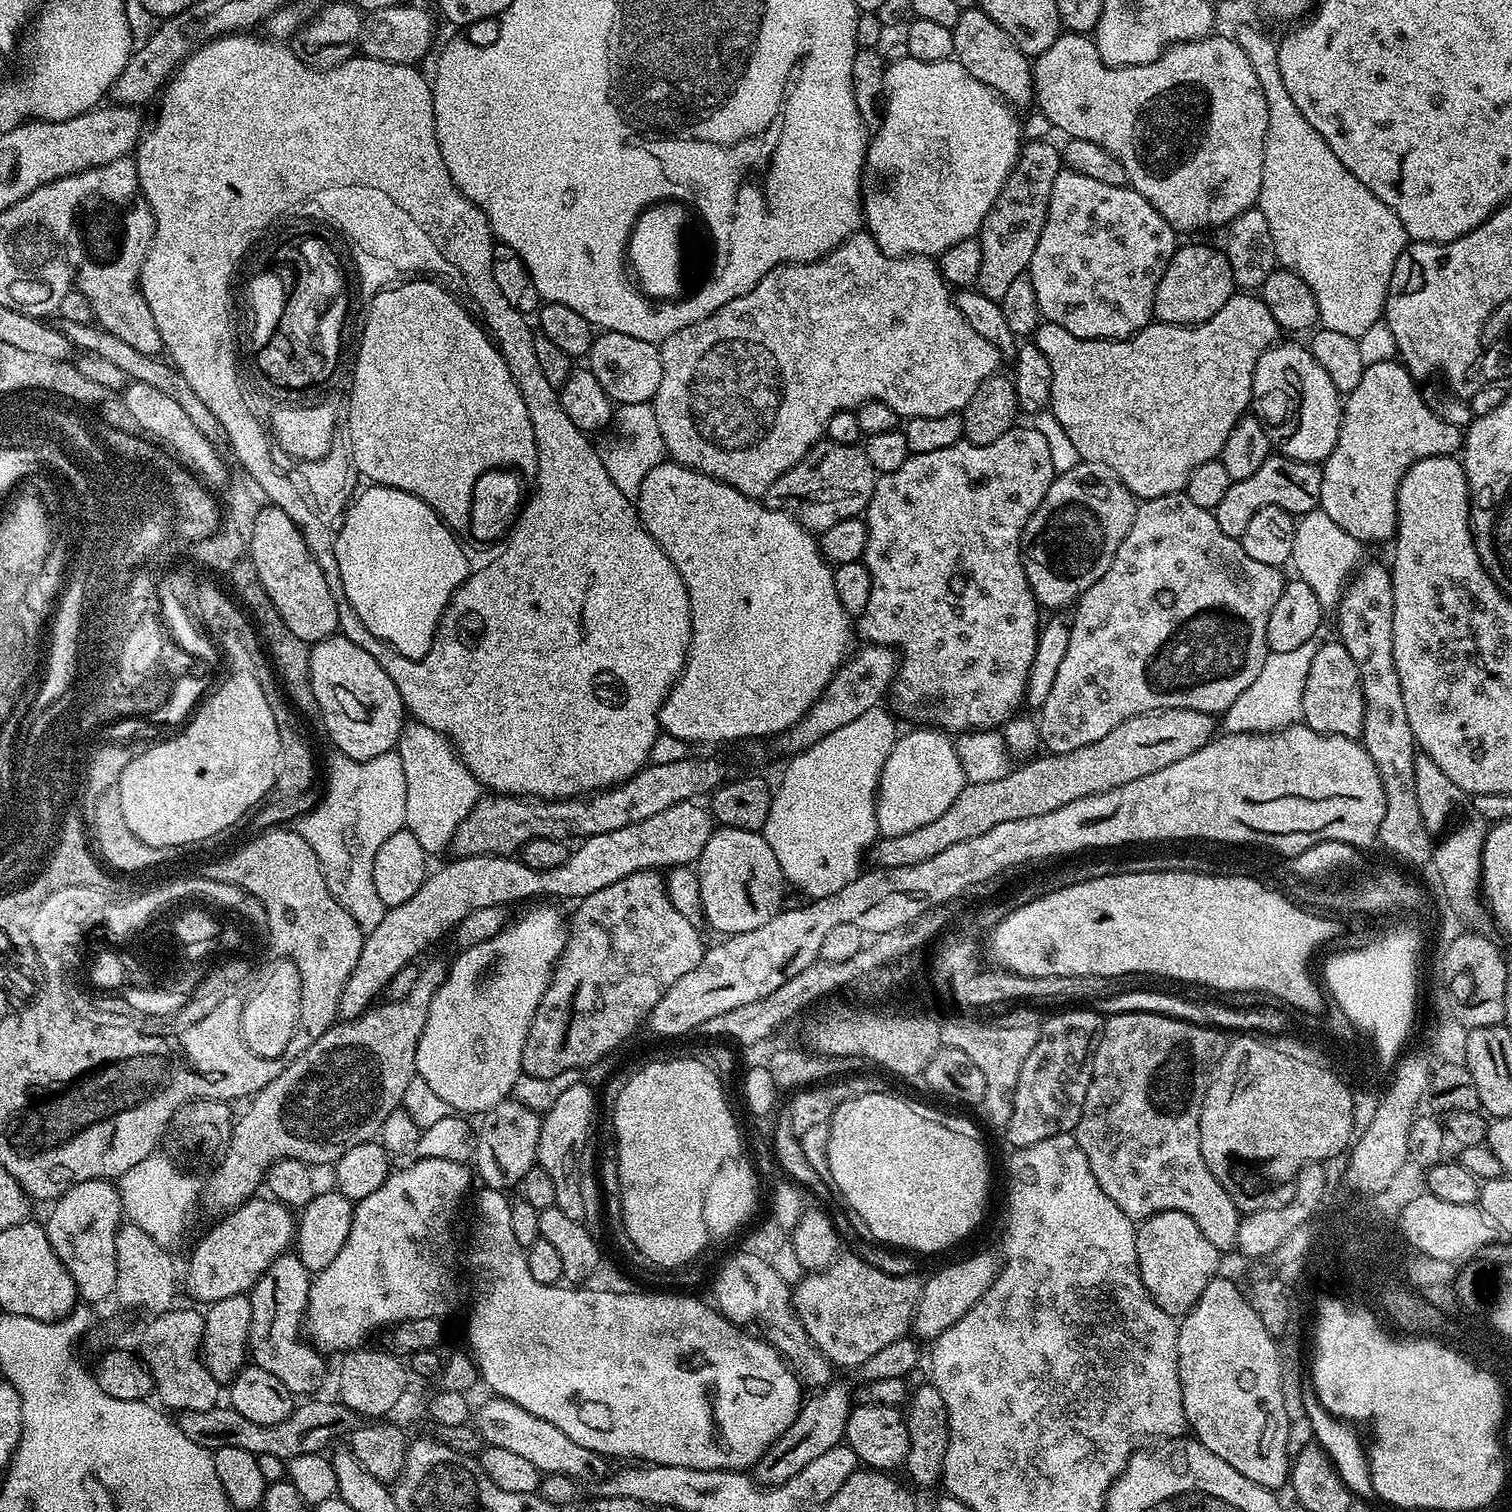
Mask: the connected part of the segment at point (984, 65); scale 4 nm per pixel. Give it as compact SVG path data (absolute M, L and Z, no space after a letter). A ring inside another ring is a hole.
M965 8L961 11L958 22L951 28L954 38L954 56L978 82L990 86L1009 105L1032 104L1034 100L1034 85L1032 82L1033 65L1024 51L1012 41L1010 34L998 26L985 14L984 9Z

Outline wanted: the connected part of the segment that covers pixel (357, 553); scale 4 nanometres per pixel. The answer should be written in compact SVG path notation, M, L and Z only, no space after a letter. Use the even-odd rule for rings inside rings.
M369 485L361 495L355 497L349 511L341 521L342 528L337 531L335 542L335 557L338 560L339 573L342 577L343 589L346 590L347 600L354 606L355 612L359 616L359 620L363 622L368 630L375 637L384 643L388 643L396 652L402 654L408 660L420 660L429 652L433 638L436 636L437 626L440 624L442 613L452 599L453 593L468 579L470 575L470 567L468 568L468 558L456 540L457 535L446 526L439 514L435 513L430 506L426 506L423 500L416 496L406 493L400 489L390 488L381 485Z

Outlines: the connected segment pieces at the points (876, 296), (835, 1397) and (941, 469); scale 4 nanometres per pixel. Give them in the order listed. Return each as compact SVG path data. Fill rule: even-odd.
M857 230L845 238L833 252L825 254L821 260L811 260L805 264L779 264L746 294L726 302L705 320L694 322L666 338L659 345L662 358L662 382L650 403L657 415L658 430L661 431L665 453L675 463L695 468L697 472L712 476L723 484L738 490L746 498L760 498L768 491L776 479L790 470L812 447L825 439L828 423L834 414L855 410L868 400L886 402L901 418L914 416L941 416L951 412L963 413L964 407L974 398L974 390L982 386L986 378L997 375L996 368L1002 361L1000 349L995 348L982 334L974 331L974 326L962 318L949 285L940 274L937 261L926 256L887 256L869 236L867 231Z
M833 1382L812 1394L812 1397L801 1403L794 1422L788 1427L765 1452L760 1455L754 1465L754 1479L761 1486L775 1486L794 1478L798 1470L810 1466L814 1458L826 1454L835 1444L845 1439L844 1431L848 1425L848 1415L854 1407L848 1388L839 1382Z
M1013 426L1009 432L1002 434L1002 438L997 438L986 446L978 446L963 439L954 446L945 446L943 450L930 450L930 454L917 452L909 455L908 460L898 466L898 470L883 473L877 479L874 494L862 516L864 523L868 525L862 563L868 567L872 585L870 602L866 602L866 610L858 617L859 639L861 636L868 644L886 644L896 649L898 679L894 684L894 692L900 695L902 703L908 704L909 718L952 734L996 730L1021 711L1020 704L1022 708L1026 700L1028 675L1036 653L1036 639L1040 637L1042 612L1024 573L1024 562L1020 558L1020 536L1034 510L1038 510L1042 498L1046 498L1046 490L1050 490L1058 473L1054 470L1054 462L1050 462L1050 446L1046 443L1046 438L1042 438L1036 428L1020 427Z

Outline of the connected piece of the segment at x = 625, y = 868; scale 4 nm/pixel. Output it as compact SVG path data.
M687 800L681 804L670 806L662 810L662 814L654 814L654 818L646 818L637 824L622 826L613 832L606 834L594 834L583 837L581 848L573 847L568 853L566 862L562 866L554 866L554 870L530 870L515 855L510 856L465 856L454 858L450 864L444 864L436 873L429 875L421 888L406 902L396 905L385 911L382 922L364 937L362 954L346 982L346 986L340 989L338 1012L341 1017L355 1018L364 1015L373 1007L372 999L379 992L387 989L388 983L398 974L398 970L409 967L412 960L419 952L424 952L435 940L440 940L444 935L451 933L466 914L470 914L479 908L503 904L513 906L519 900L532 900L535 896L557 896L560 900L572 900L579 902L590 894L598 894L598 890L606 890L614 882L626 878L635 872L647 872L649 870L671 870L692 866L699 861L702 850L706 850L706 842L710 842L714 831L712 813L700 802Z

